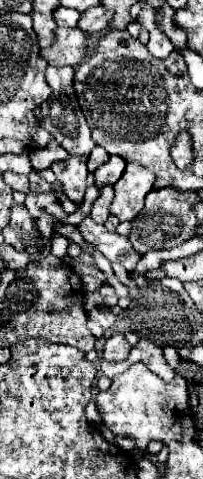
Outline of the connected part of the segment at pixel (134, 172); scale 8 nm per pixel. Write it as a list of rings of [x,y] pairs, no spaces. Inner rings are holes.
[[[127,163],[125,173],[115,183],[115,199],[111,203],[111,215],[119,221],[131,221],[143,209],[145,195],[153,189],[155,177],[141,165]]]

